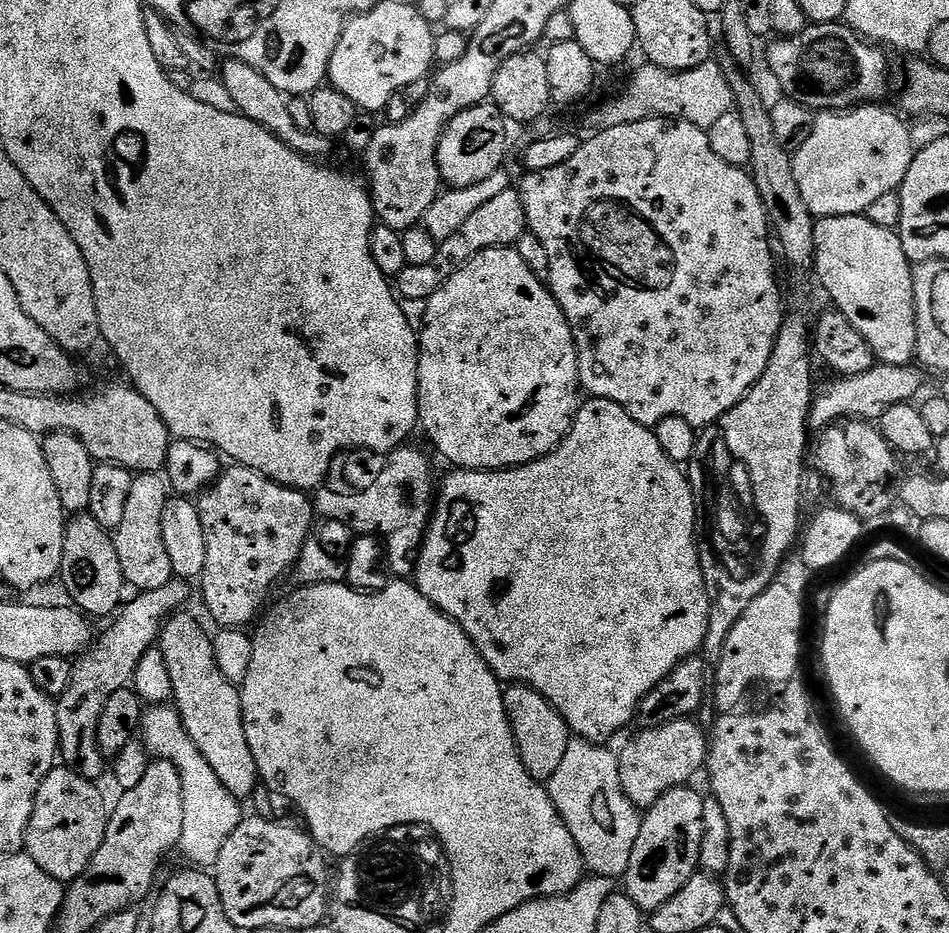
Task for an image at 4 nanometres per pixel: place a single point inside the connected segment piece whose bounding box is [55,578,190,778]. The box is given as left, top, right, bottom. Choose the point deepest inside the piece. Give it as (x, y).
(98, 674)

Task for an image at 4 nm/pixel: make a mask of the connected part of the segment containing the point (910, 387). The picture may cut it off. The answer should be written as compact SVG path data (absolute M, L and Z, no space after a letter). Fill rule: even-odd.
M877 362L866 374L833 379L833 384L828 384L821 392L819 389L819 391L815 393L811 409L808 413L808 423L813 429L823 430L835 425L839 421L843 421L845 418L849 421L879 421L880 417L886 414L886 410L890 410L899 404L907 404L915 401L915 396L920 392L919 371L921 372L921 369L916 366L894 366L893 364Z

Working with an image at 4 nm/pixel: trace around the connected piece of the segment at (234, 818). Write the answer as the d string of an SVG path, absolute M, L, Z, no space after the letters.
M152 706L142 716L142 743L153 757L169 760L175 765L182 778L182 798L184 799L184 817L182 818L182 838L179 851L189 860L189 865L200 870L211 869L226 846L226 838L234 834L242 819L241 801L235 800L218 782L218 774L210 770L210 762L202 758L198 746L186 734L179 712L172 706Z

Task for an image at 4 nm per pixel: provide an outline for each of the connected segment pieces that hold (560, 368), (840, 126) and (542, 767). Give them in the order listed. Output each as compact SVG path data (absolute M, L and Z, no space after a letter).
M515 247L491 248L485 252L479 252L471 260L460 265L449 276L447 282L427 300L423 308L424 329L421 327L418 332L420 357L418 358L416 397L420 411L418 424L422 432L424 428L429 442L452 463L453 469L469 472L499 472L506 468L519 468L521 464L529 464L535 460L541 460L543 456L549 456L563 442L565 434L572 428L572 420L578 411L576 392L578 393L580 388L580 371L576 357L576 343L572 337L568 319L546 287L545 281L530 274L530 266L526 266L526 262L518 258Z
M877 103L863 105L859 108L845 110L842 112L822 112L813 119L812 129L810 130L810 138L806 138L806 142L802 142L802 146L795 149L792 156L792 165L794 166L794 178L798 182L798 190L802 192L802 198L806 202L806 206L812 212L813 217L823 218L826 216L859 216L867 213L870 207L878 198L882 198L882 194L890 194L899 189L900 183L906 178L906 174L912 165L914 155L914 145L912 142L912 128L904 125L894 113L880 108Z
M514 684L504 688L504 705L508 711L508 721L518 746L518 754L522 758L522 766L530 774L530 778L547 782L558 770L558 765L566 754L566 746L570 739L568 723L554 710L542 694L538 694L526 684Z

